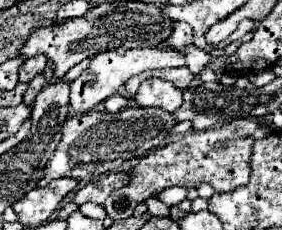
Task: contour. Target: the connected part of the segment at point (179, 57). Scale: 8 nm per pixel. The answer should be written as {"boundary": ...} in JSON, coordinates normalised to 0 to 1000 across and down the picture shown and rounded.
{"boundary":[[[550,200],[550,209],[401,209],[401,217],[372,217],[344,243],[323,252],[316,296],[252,357],[252,470],[266,487],[316,487],[337,461],[351,461],[358,443],[372,443],[387,417],[415,409],[443,357],[479,330],[500,322],[514,304],[550,304],[550,296],[642,296],[656,287],[656,243],[606,209],[606,200]]]}

